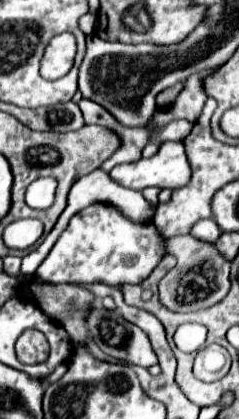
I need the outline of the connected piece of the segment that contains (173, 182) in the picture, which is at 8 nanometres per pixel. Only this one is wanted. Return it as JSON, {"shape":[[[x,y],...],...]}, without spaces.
{"shape":[[[164,141],[156,155],[134,163],[122,163],[110,171],[110,177],[120,185],[138,191],[150,185],[178,189],[190,181],[190,165],[182,143]]]}

